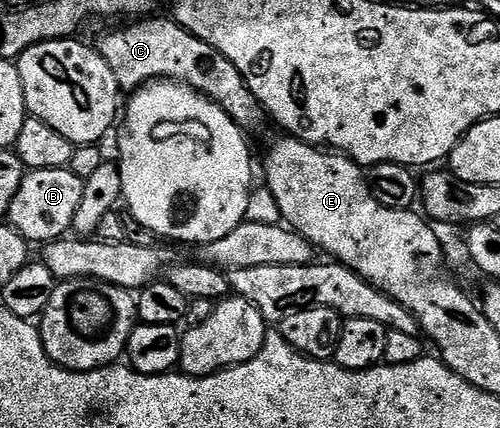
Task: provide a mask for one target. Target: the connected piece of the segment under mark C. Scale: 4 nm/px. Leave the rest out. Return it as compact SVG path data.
M156 16L121 24L124 25L121 29L106 34L98 42L99 51L106 63L110 63L110 71L114 71L114 79L118 79L121 90L135 91L141 85L157 79L180 81L207 95L245 131L251 130L251 125L258 124L260 120L265 120L266 114L260 106L260 100L249 91L244 84L244 76L238 67L234 67L234 63L230 63L230 59L183 29L175 19L163 21Z

